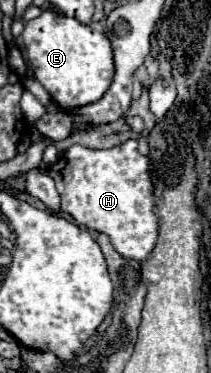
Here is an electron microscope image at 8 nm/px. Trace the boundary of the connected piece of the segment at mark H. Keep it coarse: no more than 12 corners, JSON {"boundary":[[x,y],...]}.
{"boundary":[[136,138],[38,170],[62,212],[140,262],[158,240]]}

